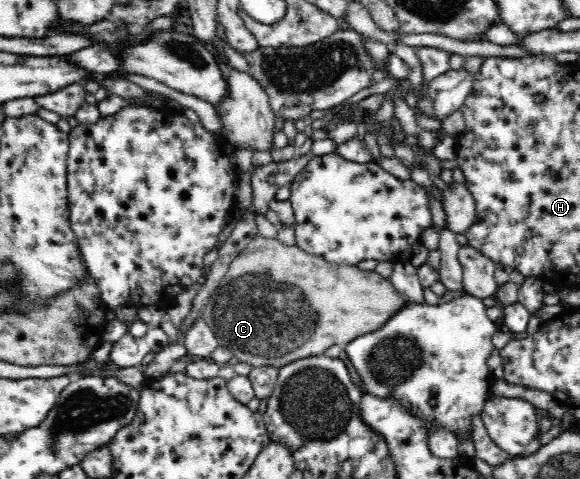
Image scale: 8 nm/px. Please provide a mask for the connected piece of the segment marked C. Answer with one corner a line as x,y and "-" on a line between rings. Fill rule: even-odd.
260,234
256,235
232,261
229,269
224,275
220,285
210,297
209,304
203,310
203,320
213,330
218,346
227,347
235,352
242,360
248,361
252,367
274,366
276,368
284,367
284,364
292,363
296,359
312,357
312,355
322,355
328,347
332,345
346,346
356,335
366,335
368,331
379,330
397,311
407,306
410,301
389,281
376,274
374,270
362,270
358,266
345,266
330,263
320,256
313,256
306,253
296,245
283,245
276,238
266,238

